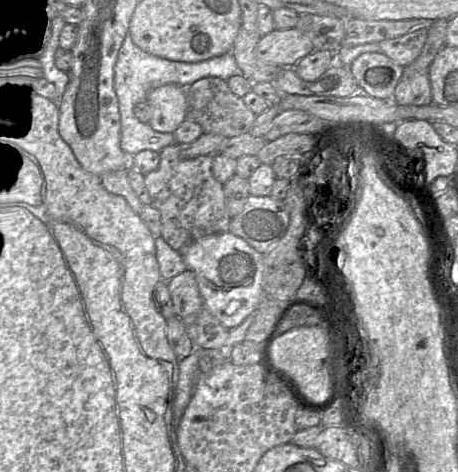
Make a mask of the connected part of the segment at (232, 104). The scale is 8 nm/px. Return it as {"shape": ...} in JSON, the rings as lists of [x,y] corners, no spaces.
{"shape":[[[205,77],[195,81],[185,88],[185,98],[185,120],[199,124],[207,134],[230,138],[247,133],[257,116],[245,106],[242,98],[230,91],[225,80],[217,77]]]}

